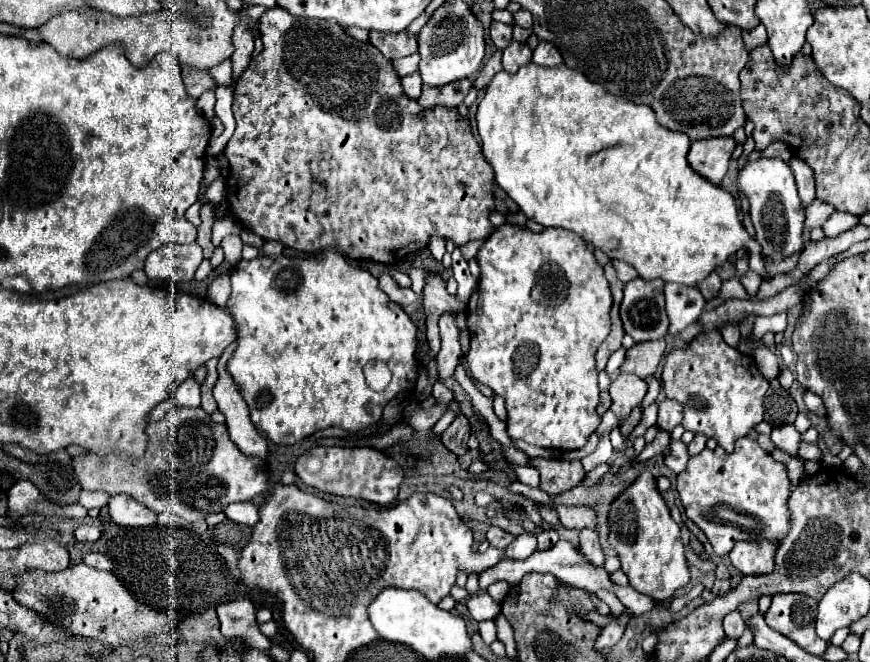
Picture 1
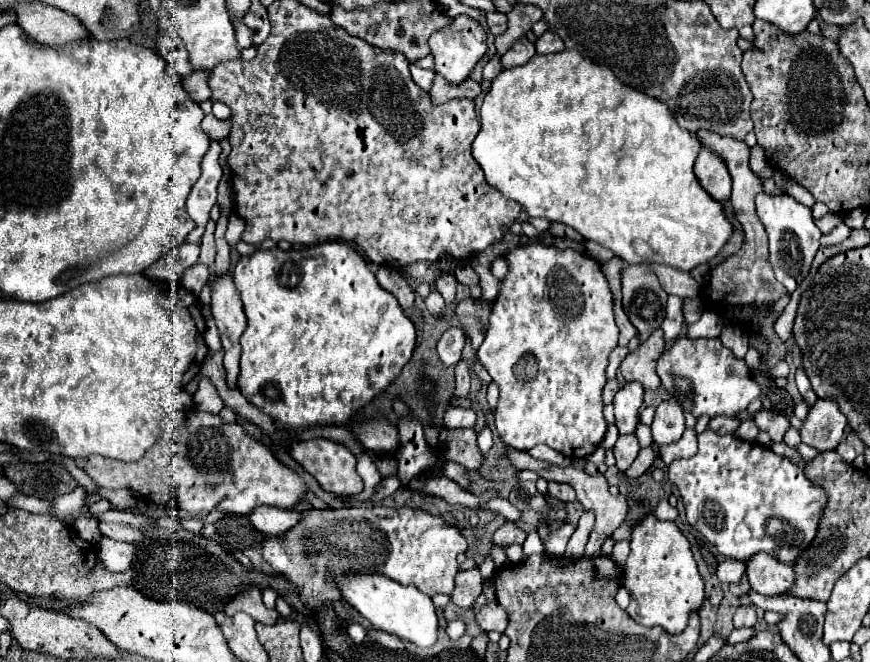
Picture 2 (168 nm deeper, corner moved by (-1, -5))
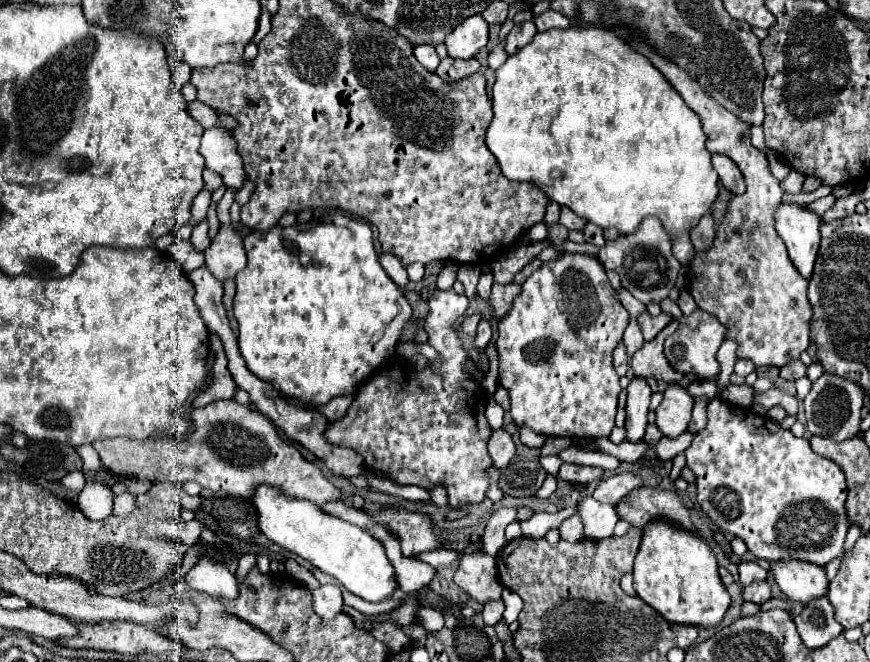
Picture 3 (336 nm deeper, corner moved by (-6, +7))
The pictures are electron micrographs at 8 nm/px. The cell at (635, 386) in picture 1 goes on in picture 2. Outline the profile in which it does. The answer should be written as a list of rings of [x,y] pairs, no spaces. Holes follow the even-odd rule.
[[[636,381],[624,383],[614,395],[614,415],[618,433],[634,433],[638,425],[638,409],[644,401],[644,387]]]

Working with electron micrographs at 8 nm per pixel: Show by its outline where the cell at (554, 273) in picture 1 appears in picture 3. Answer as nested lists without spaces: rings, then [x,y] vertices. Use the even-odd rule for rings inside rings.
[[[563,253],[553,261],[543,263],[535,273],[529,275],[529,279],[523,283],[521,293],[513,299],[511,311],[499,321],[497,331],[499,337],[495,341],[497,345],[497,353],[499,353],[499,385],[503,385],[509,391],[509,399],[511,399],[511,419],[517,427],[527,427],[535,433],[547,435],[547,437],[567,437],[567,439],[599,439],[599,437],[609,437],[613,427],[615,427],[615,409],[617,409],[617,395],[621,393],[619,387],[619,377],[615,375],[615,369],[611,365],[611,353],[613,349],[619,345],[619,341],[623,339],[623,333],[629,325],[629,313],[627,309],[621,305],[615,289],[611,287],[603,265],[597,261],[597,257],[589,257],[589,255],[581,255],[581,253]]]

